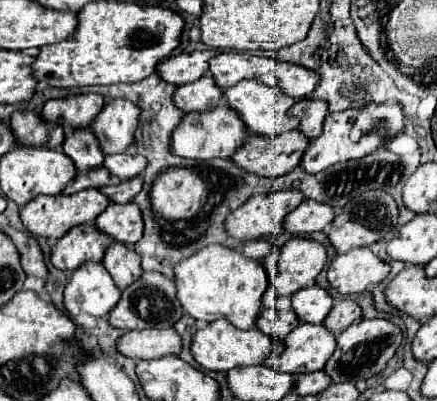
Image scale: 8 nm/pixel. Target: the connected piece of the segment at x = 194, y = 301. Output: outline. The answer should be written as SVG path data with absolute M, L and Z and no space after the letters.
M212 244L202 248L190 258L184 258L174 266L176 298L184 312L194 320L214 322L226 318L232 326L248 330L256 324L256 316L262 308L262 294L268 288L268 276L260 262L246 258L242 252Z

